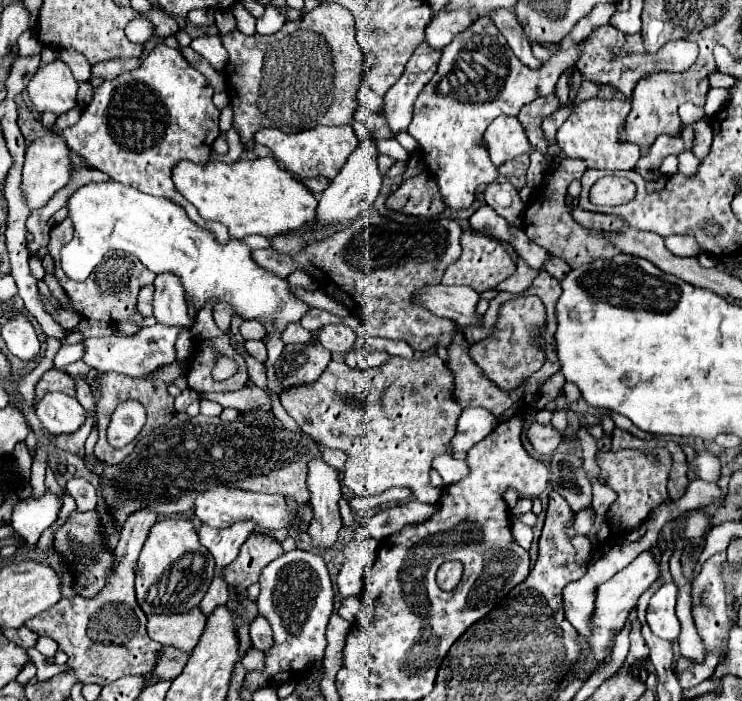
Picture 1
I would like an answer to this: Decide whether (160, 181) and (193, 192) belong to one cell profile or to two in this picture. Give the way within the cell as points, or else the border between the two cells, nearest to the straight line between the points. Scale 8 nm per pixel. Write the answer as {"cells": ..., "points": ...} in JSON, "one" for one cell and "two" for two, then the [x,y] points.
{"cells":"two","points":[[209,160],[204,163],[178,162],[172,168],[171,179],[176,190],[190,204],[196,207],[198,214],[201,214],[206,220],[219,223]]}

